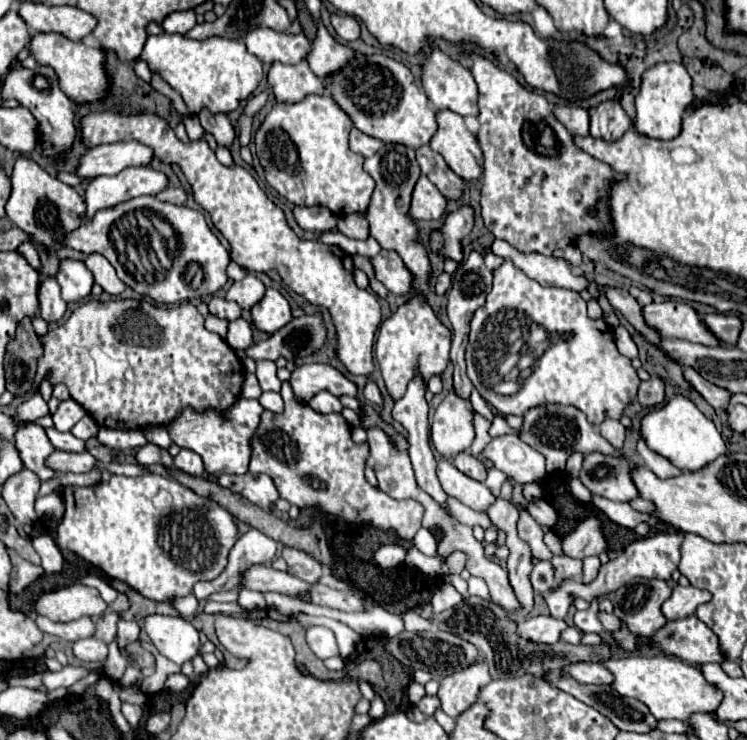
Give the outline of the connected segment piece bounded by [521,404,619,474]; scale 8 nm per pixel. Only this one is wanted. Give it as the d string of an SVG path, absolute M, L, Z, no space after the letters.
M545 404L531 408L525 414L525 422L521 428L521 440L527 442L531 448L541 452L547 458L547 474L559 474L565 468L565 460L573 450L579 452L601 452L601 454L619 454L585 418L585 414L573 406L559 406L559 404Z

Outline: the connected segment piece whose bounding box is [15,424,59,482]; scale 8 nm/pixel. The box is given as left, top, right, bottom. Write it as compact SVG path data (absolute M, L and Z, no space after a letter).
M25 424L21 430L17 430L15 444L17 444L19 456L25 464L25 468L35 472L41 482L47 482L47 480L53 480L59 476L57 470L53 470L45 464L45 456L51 456L55 452L55 448L49 442L49 438L45 436L45 430L41 426Z

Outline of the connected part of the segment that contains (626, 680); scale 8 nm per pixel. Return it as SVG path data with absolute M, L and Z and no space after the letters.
M665 654L651 658L629 656L607 660L605 666L615 676L611 688L621 696L643 702L655 718L675 718L687 722L693 712L715 712L723 700L723 692L717 686L709 684L697 666L685 664L679 658L671 658Z

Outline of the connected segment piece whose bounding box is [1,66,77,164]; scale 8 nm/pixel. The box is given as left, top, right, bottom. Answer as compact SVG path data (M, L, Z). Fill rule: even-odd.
M37 66L35 70L25 70L25 68L13 68L1 86L1 96L3 100L15 98L21 106L25 106L37 120L37 130L39 130L39 148L41 156L53 164L57 162L67 162L73 150L73 138L77 138L77 128L75 128L75 102L71 102L65 92L61 92L57 84L57 76L53 68L49 66ZM43 76L47 80L47 88L37 88L35 78Z

